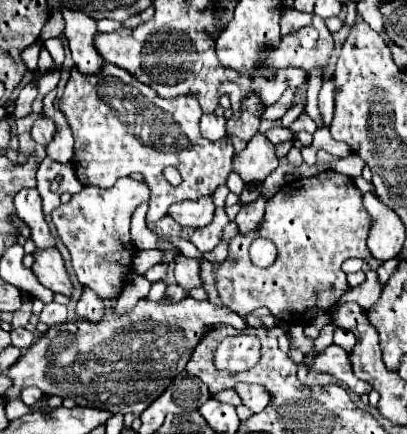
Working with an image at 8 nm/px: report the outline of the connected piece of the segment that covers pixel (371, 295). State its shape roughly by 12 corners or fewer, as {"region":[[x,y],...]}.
{"region":[[368,271],[362,285],[352,287],[334,309],[344,301],[356,301],[370,309],[378,301],[382,285],[378,275]]}

